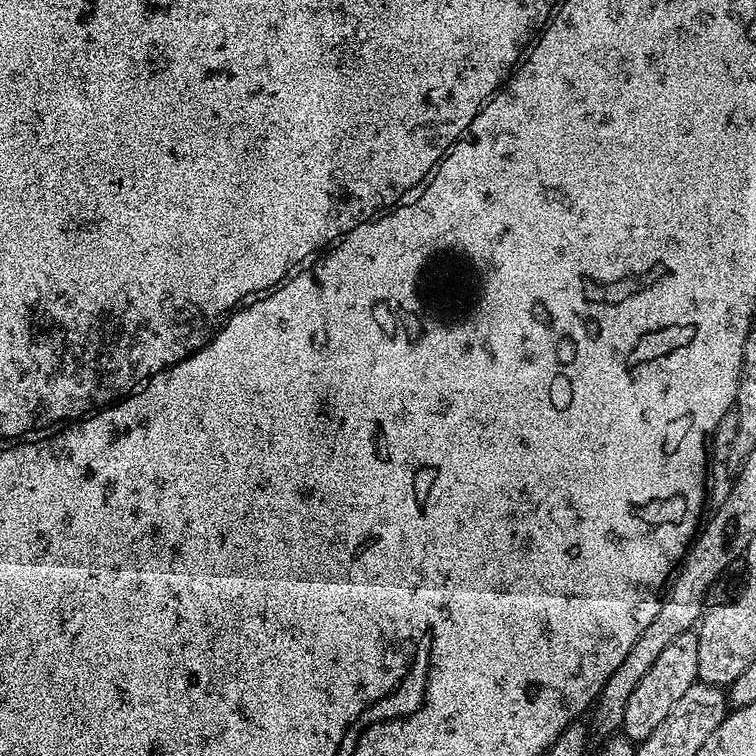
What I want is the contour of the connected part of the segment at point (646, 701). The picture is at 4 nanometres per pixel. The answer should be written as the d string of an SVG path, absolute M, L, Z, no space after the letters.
M695 631L686 634L678 634L666 650L662 650L662 655L646 670L646 675L642 677L642 682L638 682L638 687L634 694L630 694L630 702L626 702L626 718L624 719L623 735L633 742L639 742L650 738L654 730L658 730L658 725L666 719L666 714L670 714L670 709L674 707L674 702L690 690L692 684L698 680L698 638Z

